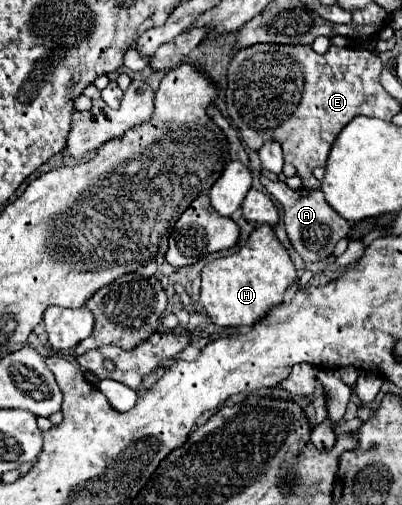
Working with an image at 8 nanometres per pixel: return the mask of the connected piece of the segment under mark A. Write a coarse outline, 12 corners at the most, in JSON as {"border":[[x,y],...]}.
{"border":[[261,184],[283,206],[285,228],[305,262],[321,262],[349,222],[321,190]]}

